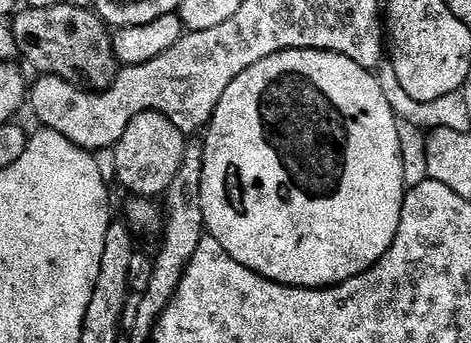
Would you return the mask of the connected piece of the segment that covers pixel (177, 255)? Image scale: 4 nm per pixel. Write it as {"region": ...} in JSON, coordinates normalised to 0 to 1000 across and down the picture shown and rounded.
{"region":[[[403,408],[393,429],[393,461],[380,487],[376,507],[346,566],[346,668],[350,682],[342,691],[342,729],[325,761],[325,787],[316,796],[316,822],[299,854],[282,913],[291,924],[340,924],[344,904],[359,889],[384,808],[393,796],[397,767],[406,743],[414,738],[414,720],[427,706],[437,676],[431,615],[427,612],[427,513],[431,510],[431,452],[435,449],[425,408]]]}

